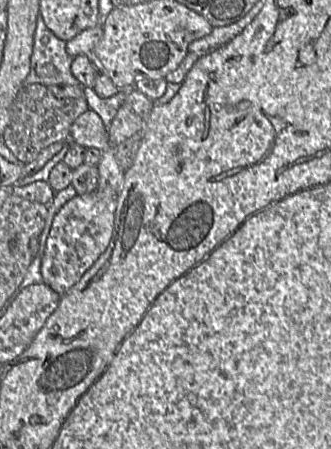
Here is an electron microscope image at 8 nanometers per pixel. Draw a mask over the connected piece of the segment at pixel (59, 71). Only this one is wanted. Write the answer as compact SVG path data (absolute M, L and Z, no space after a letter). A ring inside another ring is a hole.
M38 16L37 27L34 34L33 53L30 60L30 72L25 79L27 84L42 84L46 87L63 84L75 87L83 86L72 74L71 63L74 57L66 51L66 41L56 37L45 25L43 18ZM43 64L52 64L56 69L56 75L51 77L39 77L36 68Z

